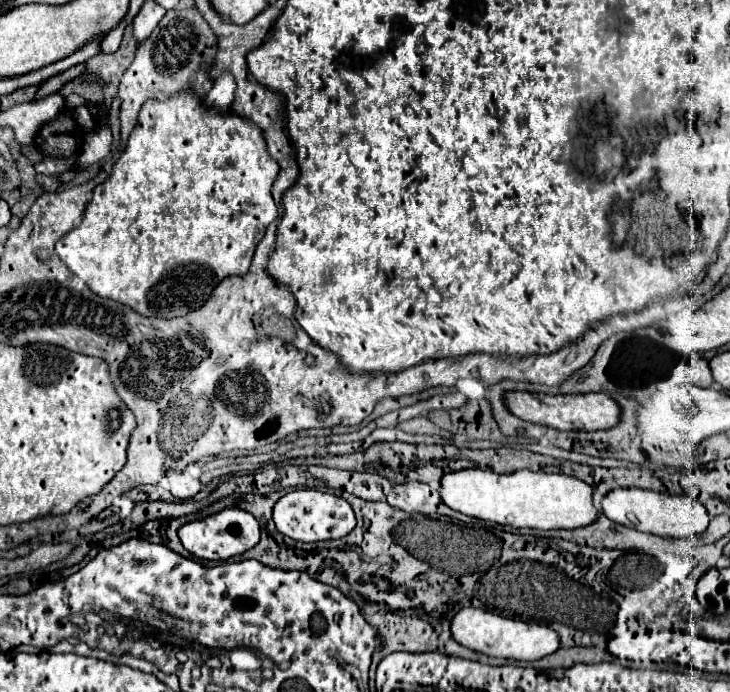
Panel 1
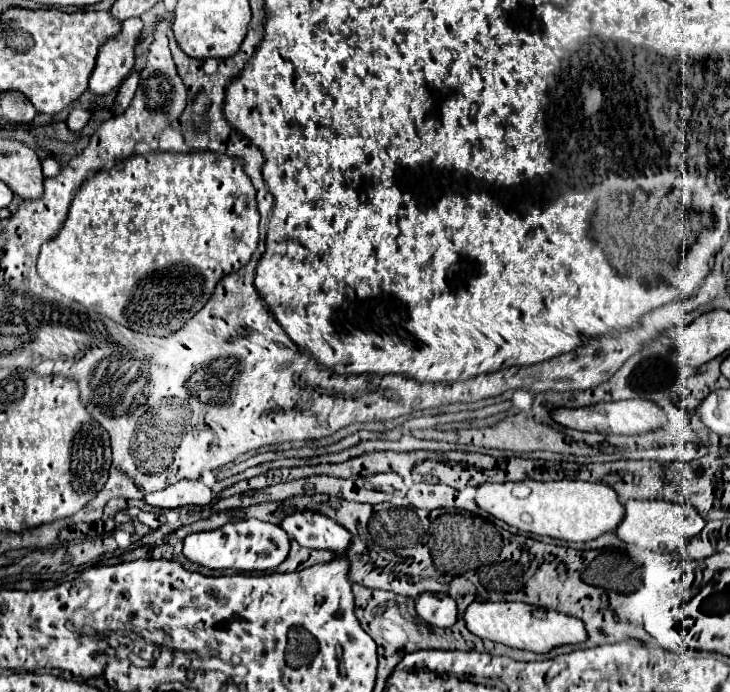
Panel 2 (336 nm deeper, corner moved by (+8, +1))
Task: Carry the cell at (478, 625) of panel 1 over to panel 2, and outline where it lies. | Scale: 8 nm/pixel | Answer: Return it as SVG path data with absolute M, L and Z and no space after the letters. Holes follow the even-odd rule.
M476 601L466 609L466 625L474 635L482 639L490 639L514 649L526 649L534 653L548 653L554 647L566 643L584 643L588 639L586 623L582 619L554 609L528 605L528 603L510 603L510 601L478 603Z

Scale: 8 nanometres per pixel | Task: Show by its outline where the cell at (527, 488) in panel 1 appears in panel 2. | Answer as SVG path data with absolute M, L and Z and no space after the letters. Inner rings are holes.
M518 481L518 483L484 483L478 487L476 503L496 519L508 525L546 535L560 541L592 541L614 529L624 519L624 505L612 487L590 481Z

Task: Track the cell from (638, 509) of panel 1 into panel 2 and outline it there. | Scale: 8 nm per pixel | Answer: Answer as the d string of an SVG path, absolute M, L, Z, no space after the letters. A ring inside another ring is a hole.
M628 501L626 503L626 517L616 529L616 535L632 545L642 549L650 549L656 553L672 553L684 547L692 537L696 537L704 529L706 521L698 515L692 505L678 505L668 501Z

